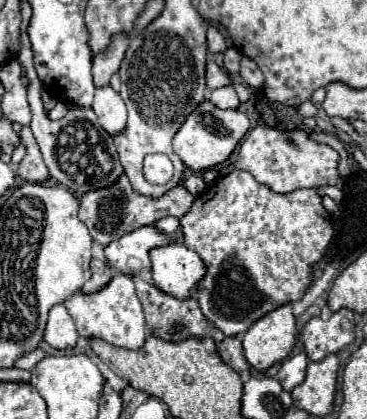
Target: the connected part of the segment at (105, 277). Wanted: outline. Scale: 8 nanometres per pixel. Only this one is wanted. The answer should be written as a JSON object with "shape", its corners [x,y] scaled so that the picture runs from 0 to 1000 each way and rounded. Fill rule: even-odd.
{"shape":[[[251,618],[251,661],[229,675],[229,685],[218,690],[223,699],[262,699],[272,695],[278,685],[289,685],[305,666],[305,642],[294,637],[289,623],[267,623],[267,618]]]}

